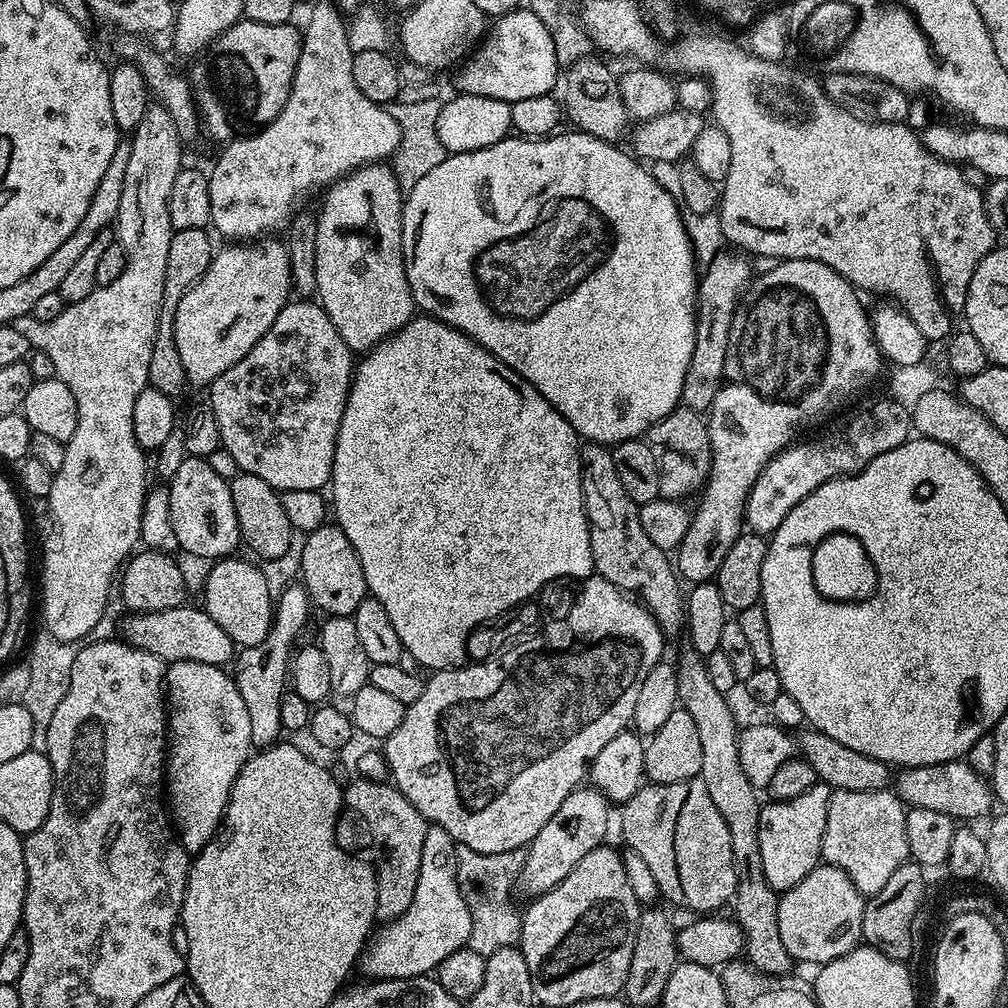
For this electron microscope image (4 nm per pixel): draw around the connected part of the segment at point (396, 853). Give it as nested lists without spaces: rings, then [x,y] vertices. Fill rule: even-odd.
[[[353,779],[343,789],[342,804],[347,811],[349,808],[360,819],[360,824],[364,827],[364,836],[376,855],[374,867],[378,892],[388,890],[382,888],[382,876],[396,876],[400,880],[400,886],[408,890],[404,882],[406,878],[410,878],[410,872],[412,878],[419,878],[422,873],[422,842],[426,842],[426,832],[429,828],[423,814],[414,810],[414,806],[410,806],[408,799],[396,789],[395,784],[384,780]]]

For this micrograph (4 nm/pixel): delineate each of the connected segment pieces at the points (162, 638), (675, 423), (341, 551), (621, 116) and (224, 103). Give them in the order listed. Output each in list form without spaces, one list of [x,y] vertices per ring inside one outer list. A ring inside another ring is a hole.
[[[181,606],[161,612],[133,612],[125,615],[123,639],[135,648],[154,654],[159,660],[185,660],[199,664],[227,665],[233,659],[234,645],[230,634],[210,618],[203,607]],[[233,651],[233,652],[232,652]]]
[[[677,406],[646,433],[648,445],[658,458],[658,486],[660,496],[666,500],[687,501],[703,489],[712,471],[712,447],[707,419],[692,408]]]
[[[326,522],[318,530],[307,533],[302,551],[299,579],[308,592],[308,599],[317,608],[320,607],[328,616],[351,616],[358,610],[360,603],[369,595],[366,578],[362,574],[362,562],[358,562],[358,554],[354,546],[350,546],[350,538],[335,522]]]
[[[589,54],[584,56],[581,60],[575,60],[572,64],[567,65],[557,75],[556,87],[554,95],[556,101],[560,104],[561,113],[566,117],[573,129],[588,132],[591,136],[596,136],[599,140],[606,140],[609,142],[619,141],[619,136],[629,131],[630,117],[626,106],[620,97],[620,82],[617,73],[612,73],[606,65],[600,60],[595,60],[595,55]]]
[[[241,18],[234,26],[230,26],[230,30],[226,30],[220,35],[217,40],[213,40],[203,53],[197,55],[191,61],[192,76],[190,75],[190,87],[192,89],[192,99],[196,102],[196,111],[198,113],[199,123],[219,142],[227,142],[235,140],[245,135],[246,130],[256,130],[261,126],[268,124],[274,118],[278,118],[278,114],[282,110],[282,106],[286,106],[286,98],[292,89],[292,79],[294,78],[294,70],[298,66],[298,58],[300,57],[300,42],[302,39],[302,32],[299,27],[295,28],[295,23],[289,22],[287,24],[263,24],[262,22],[254,22],[253,20],[246,20]]]

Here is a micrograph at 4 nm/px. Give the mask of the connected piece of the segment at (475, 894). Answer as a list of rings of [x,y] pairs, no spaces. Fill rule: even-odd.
[[[463,846],[455,849],[456,874],[460,891],[466,894],[473,918],[471,943],[487,954],[494,950],[511,948],[520,943],[521,913],[508,904],[508,895],[517,887],[520,871],[526,862],[524,848],[515,848],[502,854],[482,854]]]

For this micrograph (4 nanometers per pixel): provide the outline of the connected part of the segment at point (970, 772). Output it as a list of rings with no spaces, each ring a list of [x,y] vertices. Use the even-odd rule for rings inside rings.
[[[963,759],[947,760],[941,764],[923,764],[917,768],[905,767],[894,776],[894,791],[900,801],[908,808],[922,810],[938,810],[938,814],[946,814],[957,822],[976,822],[979,816],[984,816],[994,805],[992,785],[981,773],[975,772]]]

